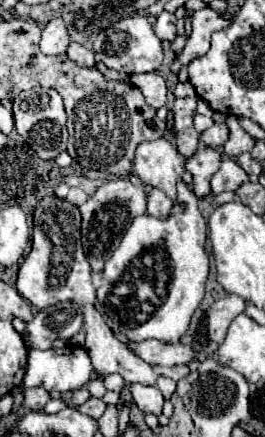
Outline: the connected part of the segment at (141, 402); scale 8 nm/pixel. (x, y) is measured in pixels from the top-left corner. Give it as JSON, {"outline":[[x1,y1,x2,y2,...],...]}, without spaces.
{"outline":[[131,383,129,385,129,391,133,395,133,403,147,415,147,413,153,413,153,415,161,415,163,411,163,395,157,387,145,387,145,385,139,385,139,383]]}

